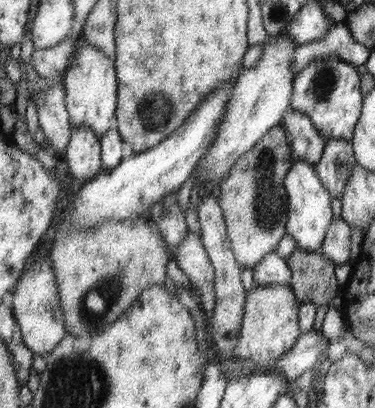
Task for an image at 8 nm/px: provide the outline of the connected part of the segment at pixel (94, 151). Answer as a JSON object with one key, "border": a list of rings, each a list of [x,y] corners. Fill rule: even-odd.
{"border":[[[74,128],[67,151],[62,157],[66,172],[87,183],[104,170],[101,159],[101,139],[89,128]]]}

